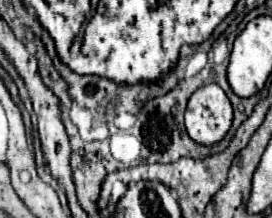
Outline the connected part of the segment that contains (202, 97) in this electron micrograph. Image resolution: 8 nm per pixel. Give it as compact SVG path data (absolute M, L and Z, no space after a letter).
M218 84L200 86L188 100L186 130L200 146L212 146L224 140L234 120L234 110Z

